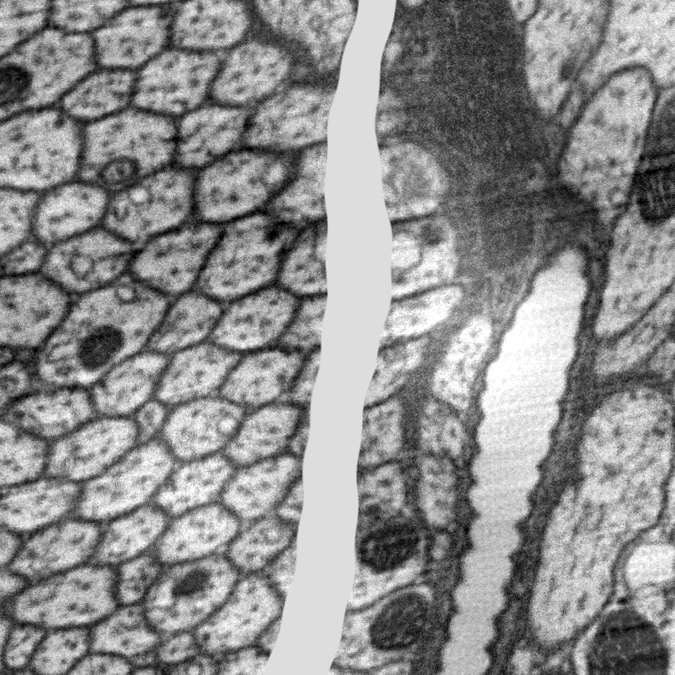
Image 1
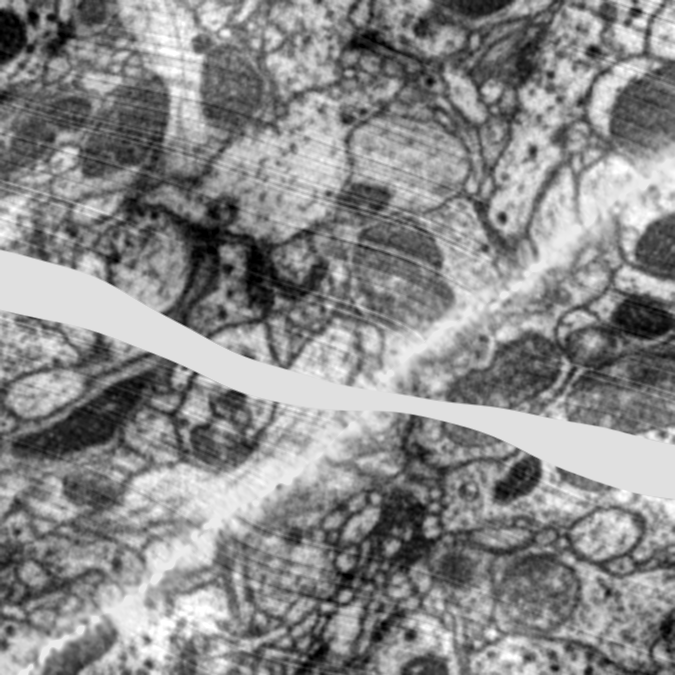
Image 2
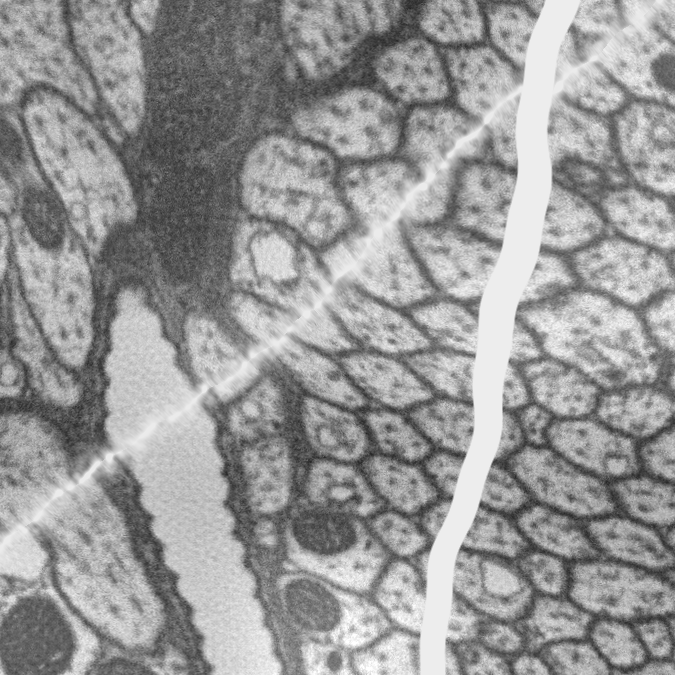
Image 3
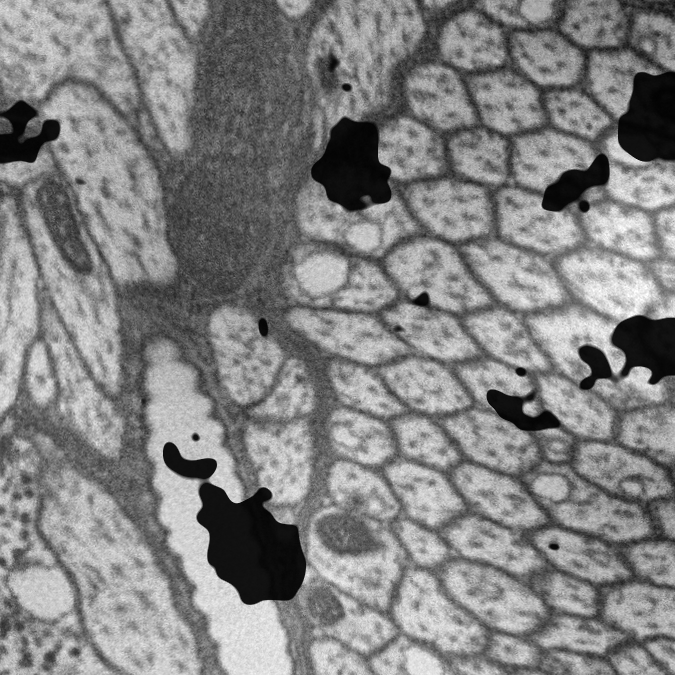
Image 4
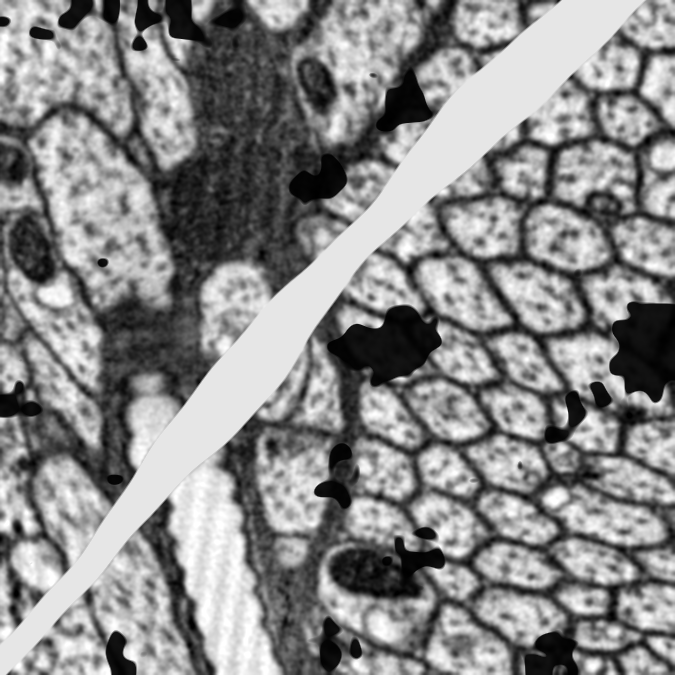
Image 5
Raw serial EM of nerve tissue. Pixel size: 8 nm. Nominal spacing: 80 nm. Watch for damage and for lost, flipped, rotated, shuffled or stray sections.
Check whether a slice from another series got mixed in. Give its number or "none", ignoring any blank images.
2

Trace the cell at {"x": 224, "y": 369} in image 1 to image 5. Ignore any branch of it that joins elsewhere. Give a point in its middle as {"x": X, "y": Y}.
{"x": 513, "y": 411}

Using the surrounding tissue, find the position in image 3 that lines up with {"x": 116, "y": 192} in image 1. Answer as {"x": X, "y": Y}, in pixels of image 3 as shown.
{"x": 575, "y": 193}

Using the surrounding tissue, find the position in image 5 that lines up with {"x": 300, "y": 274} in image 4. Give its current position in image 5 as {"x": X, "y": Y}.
{"x": 304, "y": 236}

